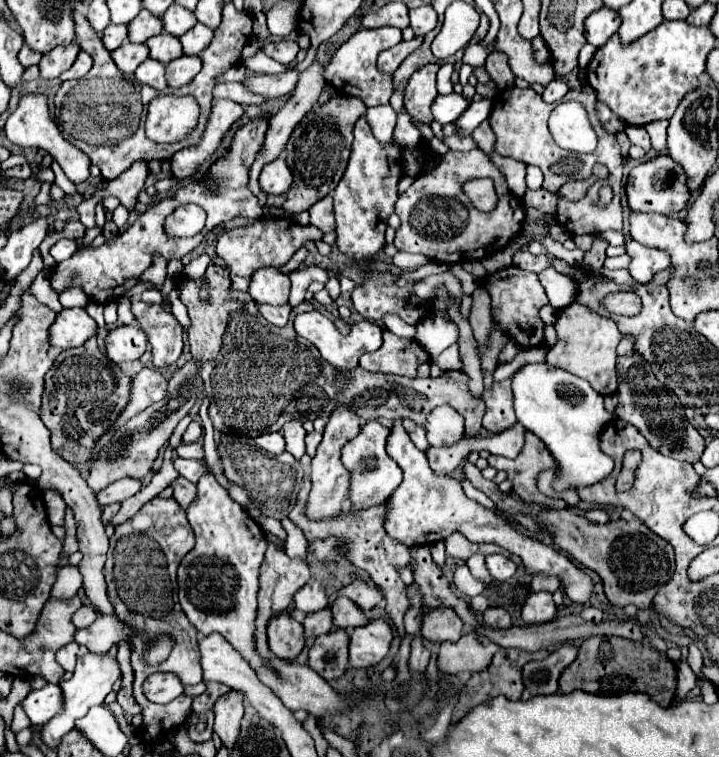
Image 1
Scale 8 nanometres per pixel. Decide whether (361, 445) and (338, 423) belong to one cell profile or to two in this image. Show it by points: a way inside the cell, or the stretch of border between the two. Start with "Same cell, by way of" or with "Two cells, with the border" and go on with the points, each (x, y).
Two cells, with the border (348, 498), (348, 492), (351, 488), (351, 472), (343, 465), (341, 453), (343, 447), (362, 431), (363, 423)

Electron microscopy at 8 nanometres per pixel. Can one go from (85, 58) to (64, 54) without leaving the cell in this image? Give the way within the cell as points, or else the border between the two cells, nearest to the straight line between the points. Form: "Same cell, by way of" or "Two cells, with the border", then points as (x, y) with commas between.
Two cells, with the border (57, 80), (61, 73), (71, 68), (71, 65), (77, 60), (77, 55), (82, 50)

